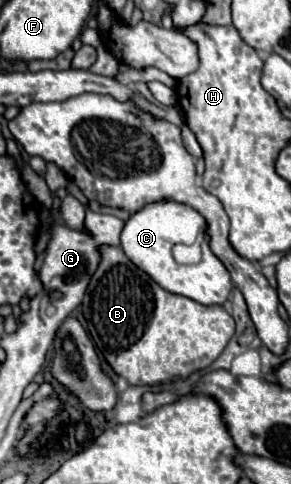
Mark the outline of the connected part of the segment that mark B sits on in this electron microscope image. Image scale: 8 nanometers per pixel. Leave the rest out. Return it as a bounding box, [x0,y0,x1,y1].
[82,246,236,384]

